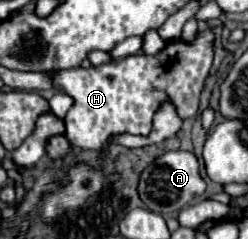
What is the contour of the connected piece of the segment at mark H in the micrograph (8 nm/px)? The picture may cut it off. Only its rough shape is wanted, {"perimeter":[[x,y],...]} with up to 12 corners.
{"perimeter":[[214,34],[156,56],[58,72],[72,146],[148,134],[158,104],[194,116]]}

